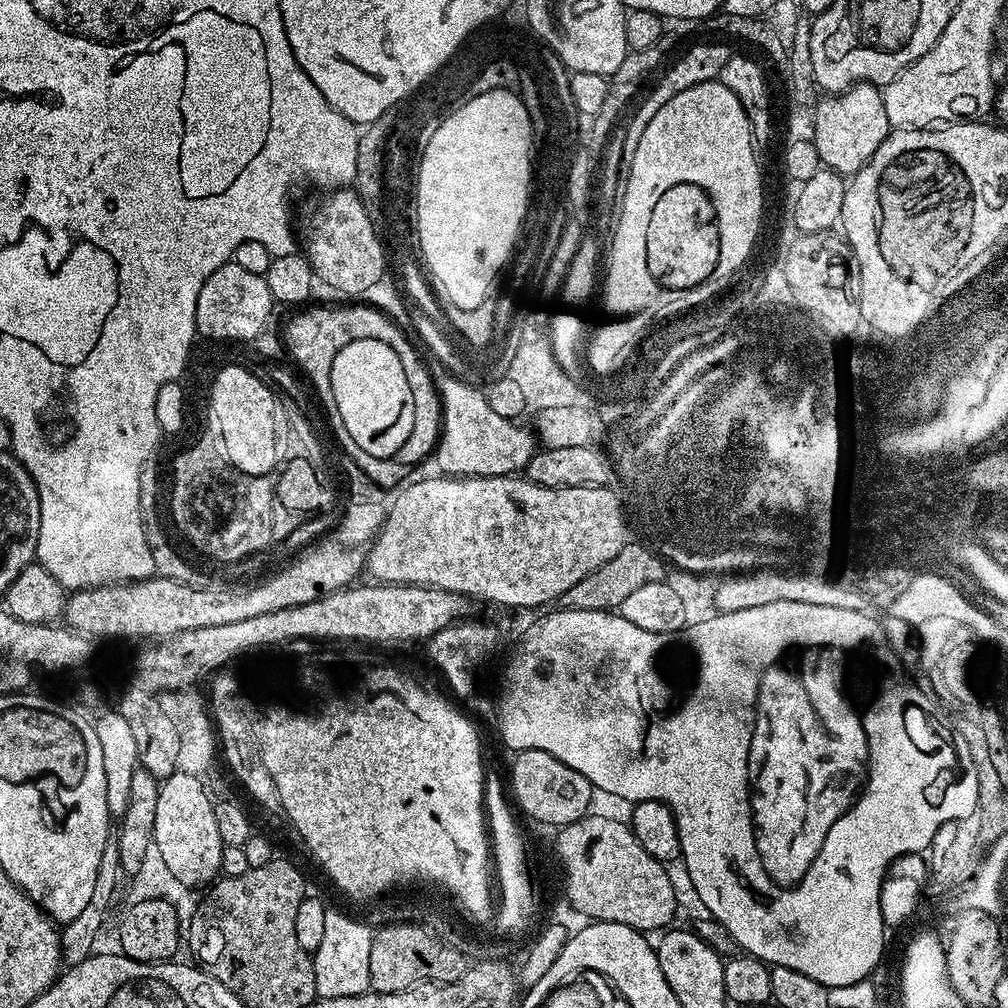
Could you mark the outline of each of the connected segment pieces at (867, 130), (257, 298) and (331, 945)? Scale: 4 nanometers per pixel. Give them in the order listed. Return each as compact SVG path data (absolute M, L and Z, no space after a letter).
M853 84L847 92L825 95L816 105L814 143L820 155L820 163L845 178L855 176L862 170L862 166L866 166L874 150L882 146L889 131L884 94L875 84Z
M234 262L224 264L202 286L202 294L198 294L198 306L196 307L196 331L201 337L208 336L209 341L235 340L252 342L256 335L268 324L272 316L274 301L270 294L270 286L267 279L258 274L250 274L250 270L242 270Z
M329 910L326 914L322 946L318 946L318 950L312 956L317 997L342 998L369 991L370 946L373 935L373 929L362 919L347 916L344 912Z

